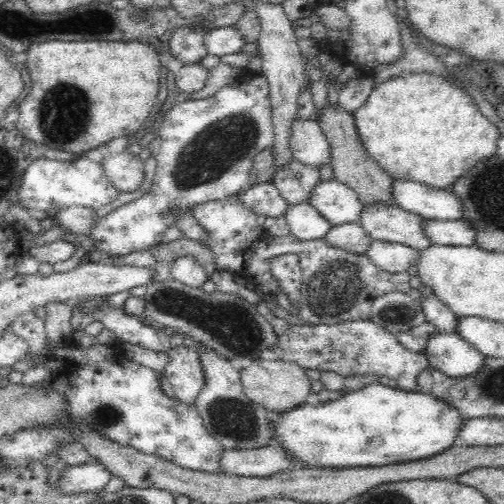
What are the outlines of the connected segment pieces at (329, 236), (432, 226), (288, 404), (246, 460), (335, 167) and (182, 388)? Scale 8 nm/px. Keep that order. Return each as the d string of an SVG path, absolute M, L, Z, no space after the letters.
M357 221L330 225L328 232L324 234L322 239L330 246L335 246L354 254L364 254L373 240Z
M422 218L422 231L434 245L472 246L476 231L462 219L436 220Z
M254 359L248 368L239 372L239 376L246 396L275 413L286 412L298 404L306 403L306 398L311 392L311 380L306 376L305 370L292 362L278 359L268 361Z
M273 445L258 449L226 449L218 463L224 473L260 477L299 467L280 446Z
M328 104L317 109L314 113L328 145L330 145L330 162L333 178L343 182L346 186L354 189L360 202L374 204L374 202L392 203L392 177L372 158L362 144L357 133L355 118L352 112L348 112L338 104Z
M195 346L173 347L166 353L168 364L163 371L164 380L172 385L175 397L184 404L192 404L205 384L201 358Z

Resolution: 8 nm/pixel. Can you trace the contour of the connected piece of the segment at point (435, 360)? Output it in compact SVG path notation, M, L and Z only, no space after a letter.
M439 331L429 335L423 354L429 368L453 378L476 375L483 368L485 360L483 354L460 336Z

